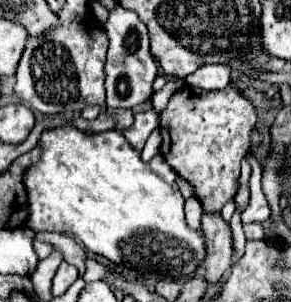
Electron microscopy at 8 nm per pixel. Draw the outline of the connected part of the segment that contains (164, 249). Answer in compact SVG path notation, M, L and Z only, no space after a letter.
M66 122L62 126L54 126L54 128L44 128L42 134L40 134L40 140L38 140L38 146L40 146L40 160L36 164L32 164L32 168L28 168L28 172L24 172L24 188L28 188L28 228L32 230L46 230L46 232L60 232L60 234L68 234L68 236L74 236L76 240L80 240L86 250L94 252L94 254L100 254L104 258L108 258L110 262L116 262L120 266L126 266L126 268L136 268L140 272L150 272L150 274L158 274L158 276L170 276L170 278L176 278L176 276L188 276L188 274L194 274L198 270L198 266L202 264L204 260L204 236L202 232L194 232L186 226L184 222L184 198L176 186L176 172L166 164L166 160L158 154L154 160L150 160L148 164L144 164L140 160L140 152L136 152L128 140L118 134L116 130L106 130L106 132L100 132L100 134L84 134L80 132L74 124Z

